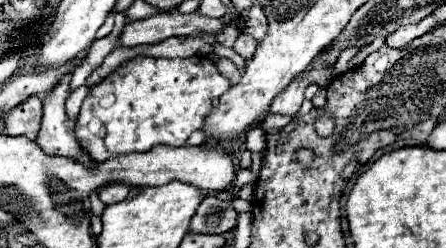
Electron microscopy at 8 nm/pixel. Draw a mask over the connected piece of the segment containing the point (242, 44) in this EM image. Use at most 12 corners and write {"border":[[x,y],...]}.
{"border":[[241,32],[233,48],[245,60],[253,58],[257,40]]}

